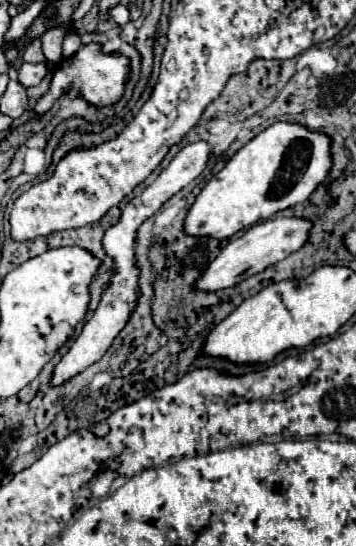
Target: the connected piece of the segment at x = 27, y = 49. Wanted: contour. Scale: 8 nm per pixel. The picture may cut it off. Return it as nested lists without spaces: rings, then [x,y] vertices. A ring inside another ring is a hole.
[[[32,40],[24,46],[24,52],[22,52],[22,58],[24,62],[46,62],[44,54],[42,54],[42,48],[40,48],[40,40]]]

